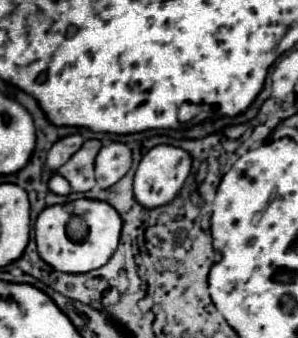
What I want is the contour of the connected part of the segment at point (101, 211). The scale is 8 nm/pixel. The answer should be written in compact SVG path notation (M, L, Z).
M75 200L45 208L35 222L35 242L39 256L55 270L67 274L85 274L109 262L117 250L121 234L121 216L113 206L99 200Z

